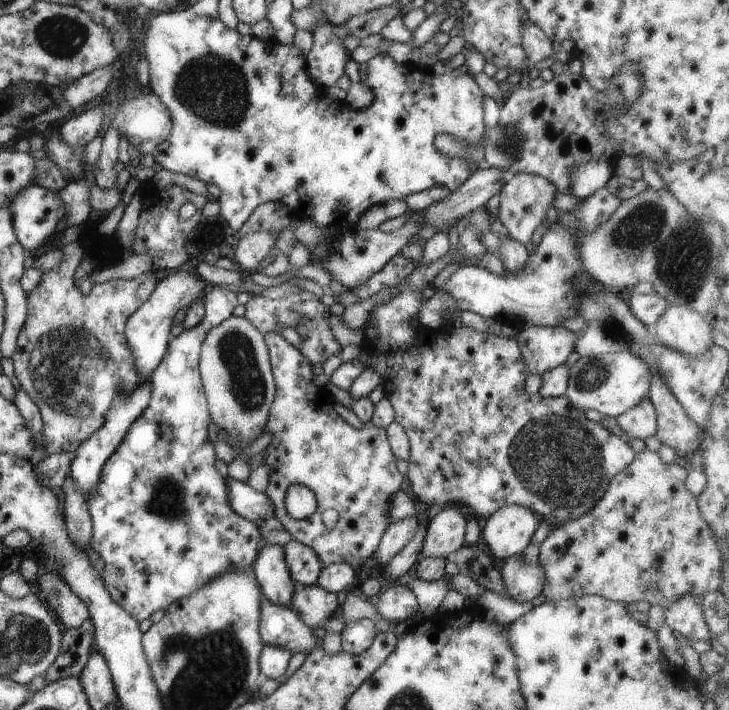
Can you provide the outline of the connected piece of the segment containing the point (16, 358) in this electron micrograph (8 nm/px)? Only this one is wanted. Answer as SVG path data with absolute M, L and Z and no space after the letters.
M74 238L71 243L66 242L62 250L64 258L60 267L45 271L38 286L27 293L26 322L20 330L16 350L12 354L15 376L21 388L40 410L43 421L42 442L46 454L50 455L62 452L74 454L84 440L88 440L102 424L105 424L105 416L112 408L114 398L128 396L140 385L136 368L132 366L132 352L127 345L126 322L150 298L159 282L155 271L152 270L134 280L112 278L96 283L85 296L74 281L76 268L85 250L84 245Z

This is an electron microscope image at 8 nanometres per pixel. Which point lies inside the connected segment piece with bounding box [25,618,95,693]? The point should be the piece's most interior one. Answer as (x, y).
(76, 642)

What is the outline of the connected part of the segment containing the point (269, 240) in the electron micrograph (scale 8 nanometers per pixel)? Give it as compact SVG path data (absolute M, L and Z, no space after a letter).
M254 232L239 241L234 261L240 273L251 274L260 268L260 262L275 248L277 238L270 232Z

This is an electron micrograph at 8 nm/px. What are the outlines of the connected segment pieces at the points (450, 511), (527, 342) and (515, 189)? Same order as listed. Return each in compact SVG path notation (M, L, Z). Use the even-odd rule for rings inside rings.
M457 504L442 506L442 510L428 523L421 552L423 557L451 559L466 545L467 521L459 507Z
M525 324L514 339L524 358L527 376L542 376L566 363L568 356L574 351L576 333L562 326Z
M519 173L506 181L499 191L500 212L498 218L505 225L508 236L524 244L530 242L533 233L544 219L553 215L554 200L557 190L554 184L542 176L529 173Z

